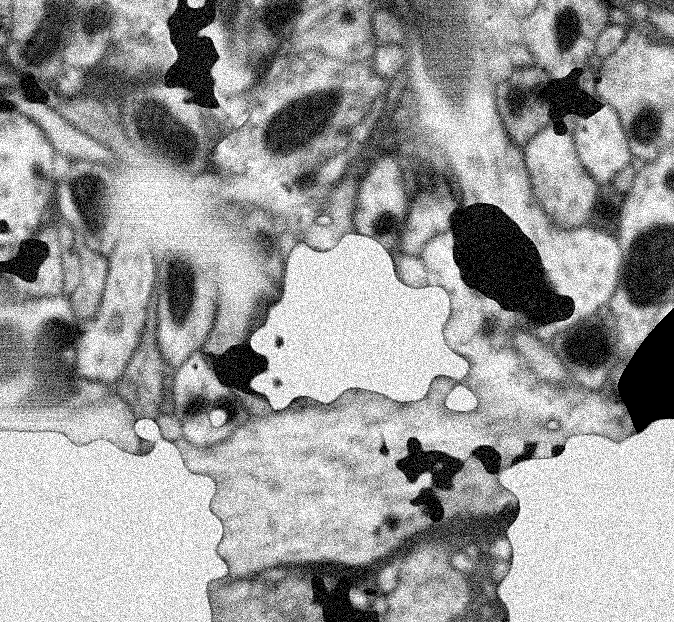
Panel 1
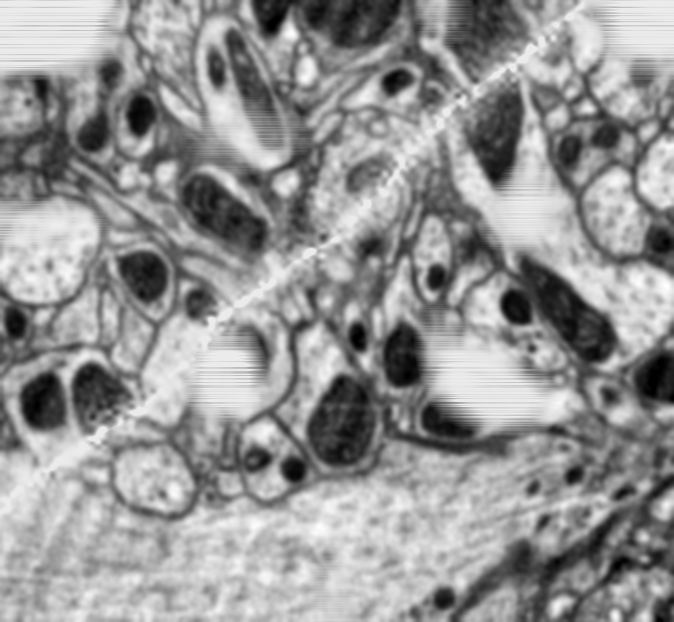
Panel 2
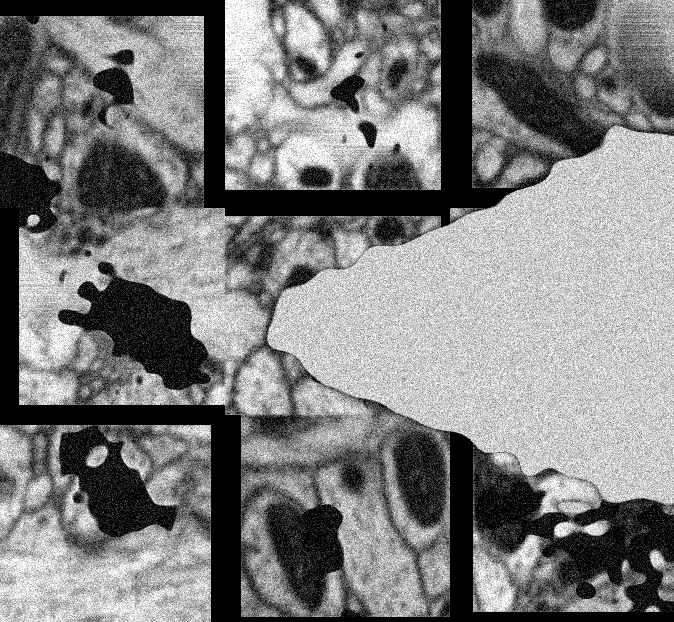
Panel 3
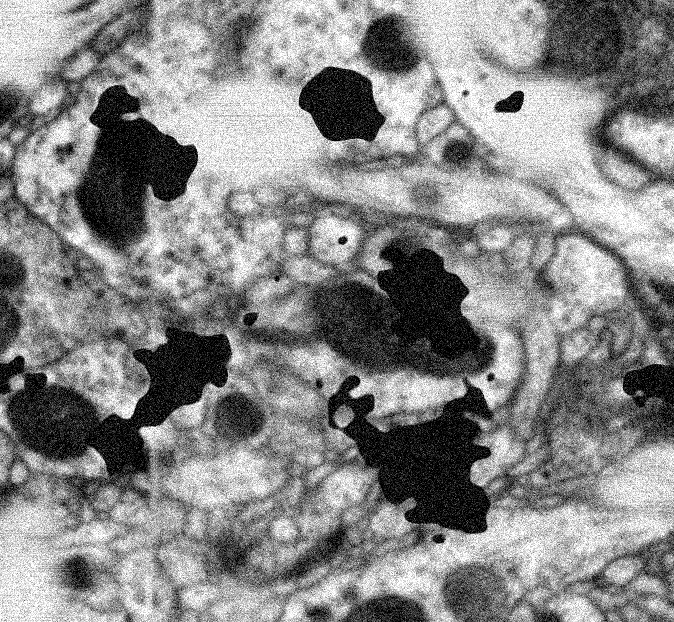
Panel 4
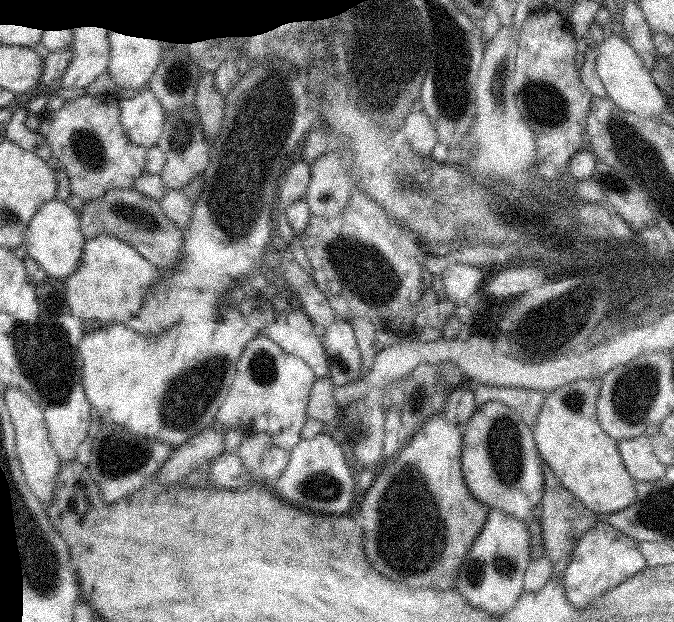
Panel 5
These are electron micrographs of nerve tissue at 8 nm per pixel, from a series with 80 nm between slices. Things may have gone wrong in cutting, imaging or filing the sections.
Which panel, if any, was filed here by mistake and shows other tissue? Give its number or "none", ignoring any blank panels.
4

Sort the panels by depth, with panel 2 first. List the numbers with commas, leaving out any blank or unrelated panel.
2, 1, 5, 3

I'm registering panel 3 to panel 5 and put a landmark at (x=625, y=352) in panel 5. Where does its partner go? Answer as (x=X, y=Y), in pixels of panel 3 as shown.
(x=382, y=415)

